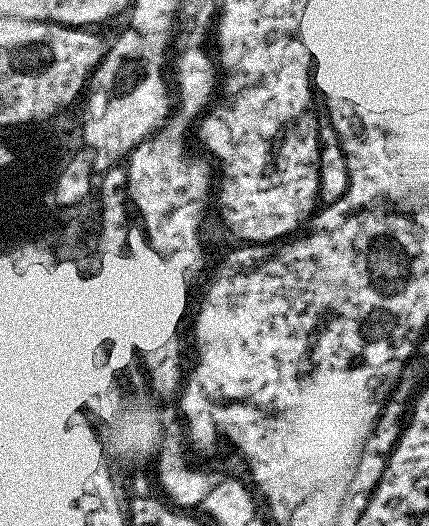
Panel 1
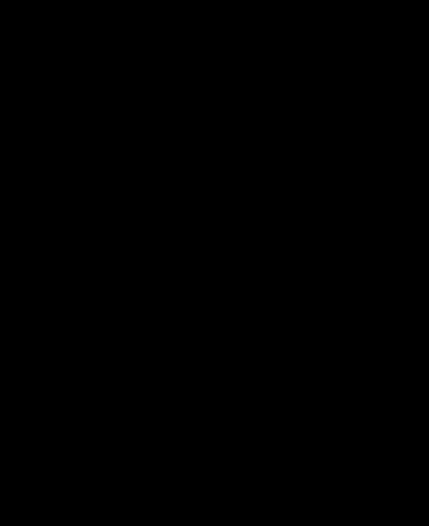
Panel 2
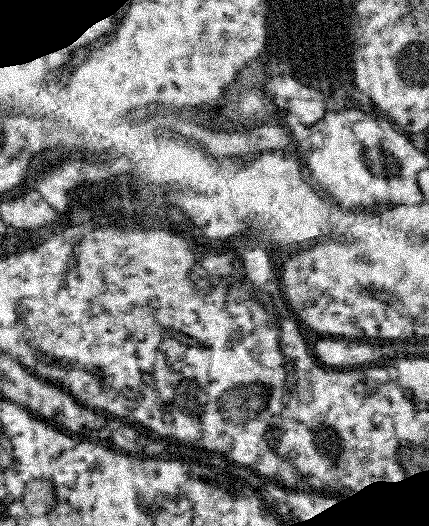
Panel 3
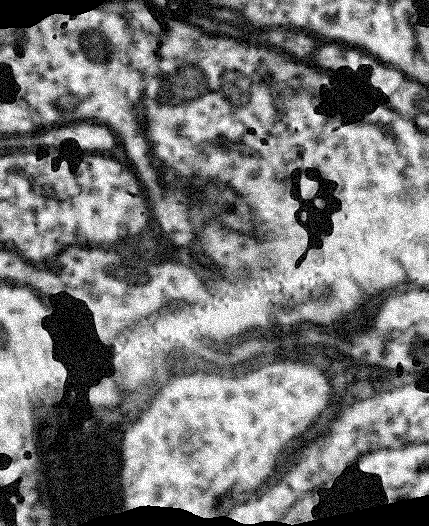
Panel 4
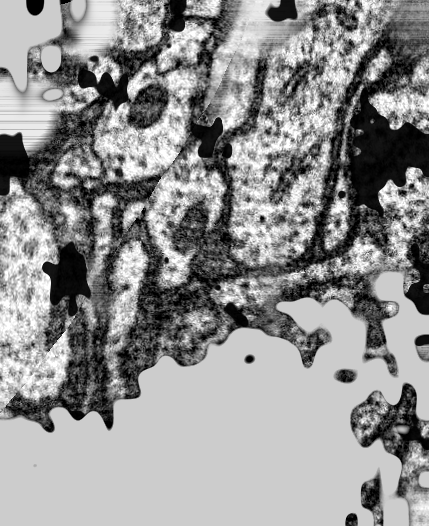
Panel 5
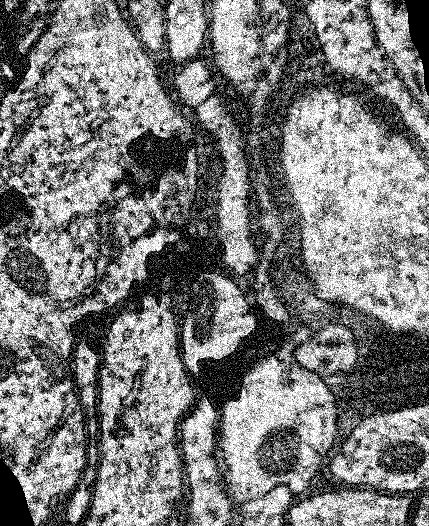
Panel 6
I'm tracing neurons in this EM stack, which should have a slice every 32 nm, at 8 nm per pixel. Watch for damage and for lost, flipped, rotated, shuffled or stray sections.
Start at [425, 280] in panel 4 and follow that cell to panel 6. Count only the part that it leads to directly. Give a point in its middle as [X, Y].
[187, 23]

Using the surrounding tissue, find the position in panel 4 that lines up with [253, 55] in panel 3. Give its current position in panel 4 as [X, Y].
[138, 430]

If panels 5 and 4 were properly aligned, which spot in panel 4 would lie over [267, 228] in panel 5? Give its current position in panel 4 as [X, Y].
[100, 201]

